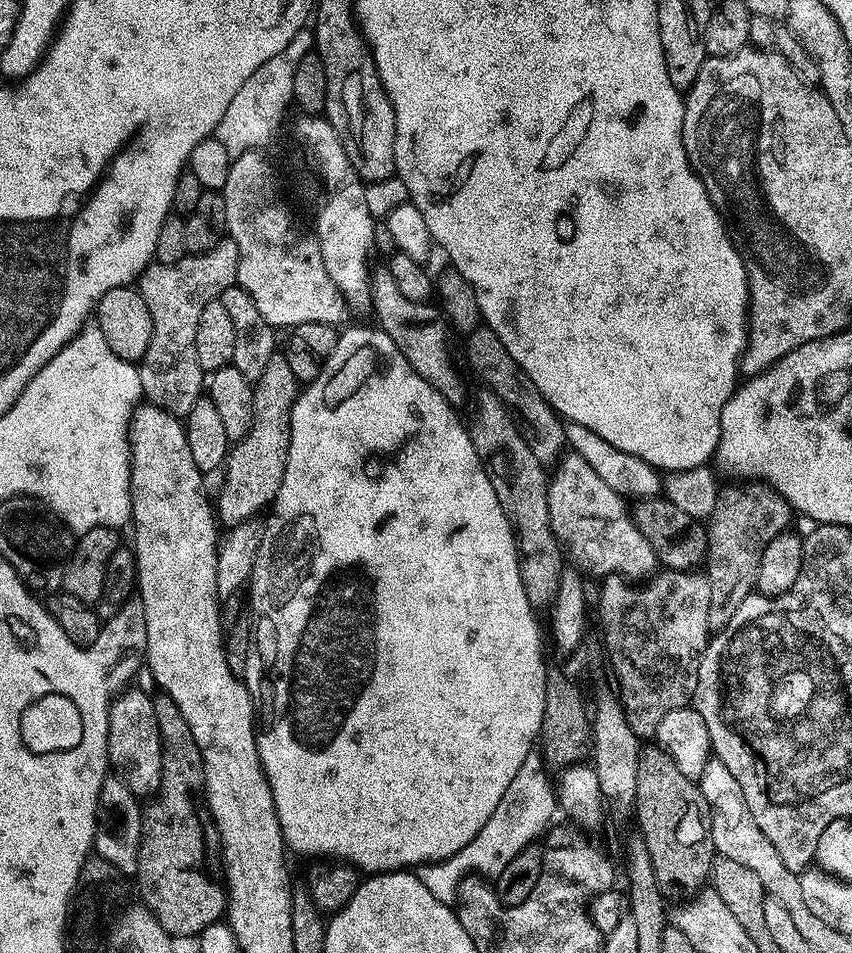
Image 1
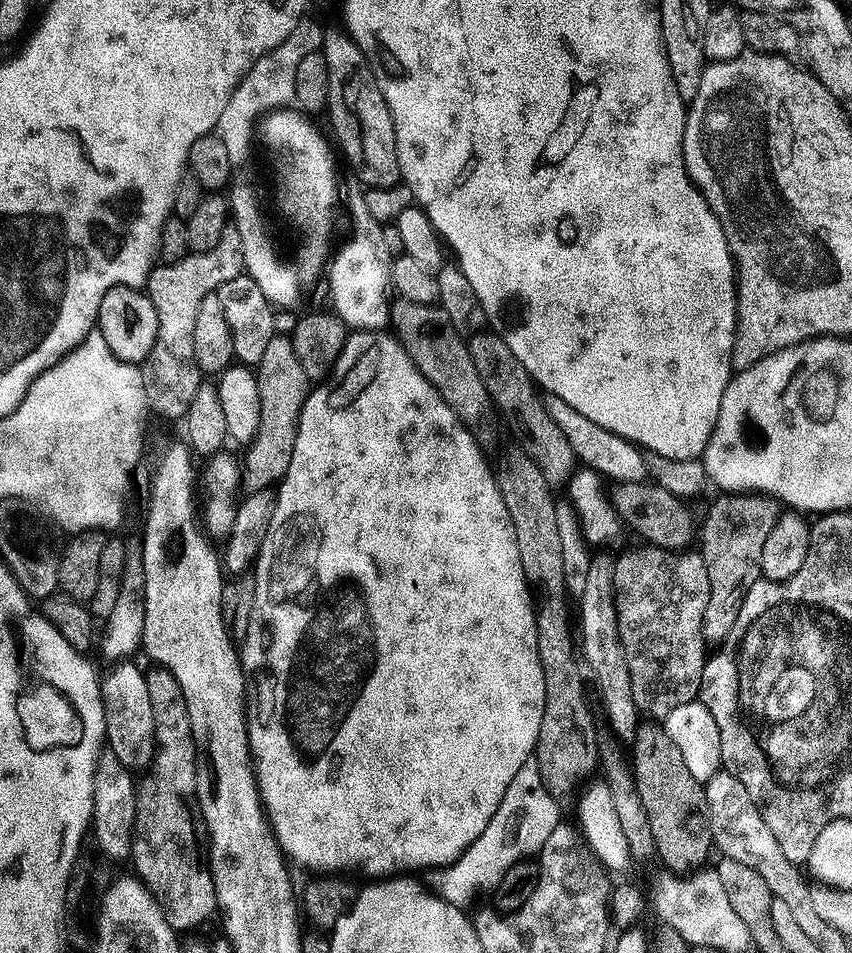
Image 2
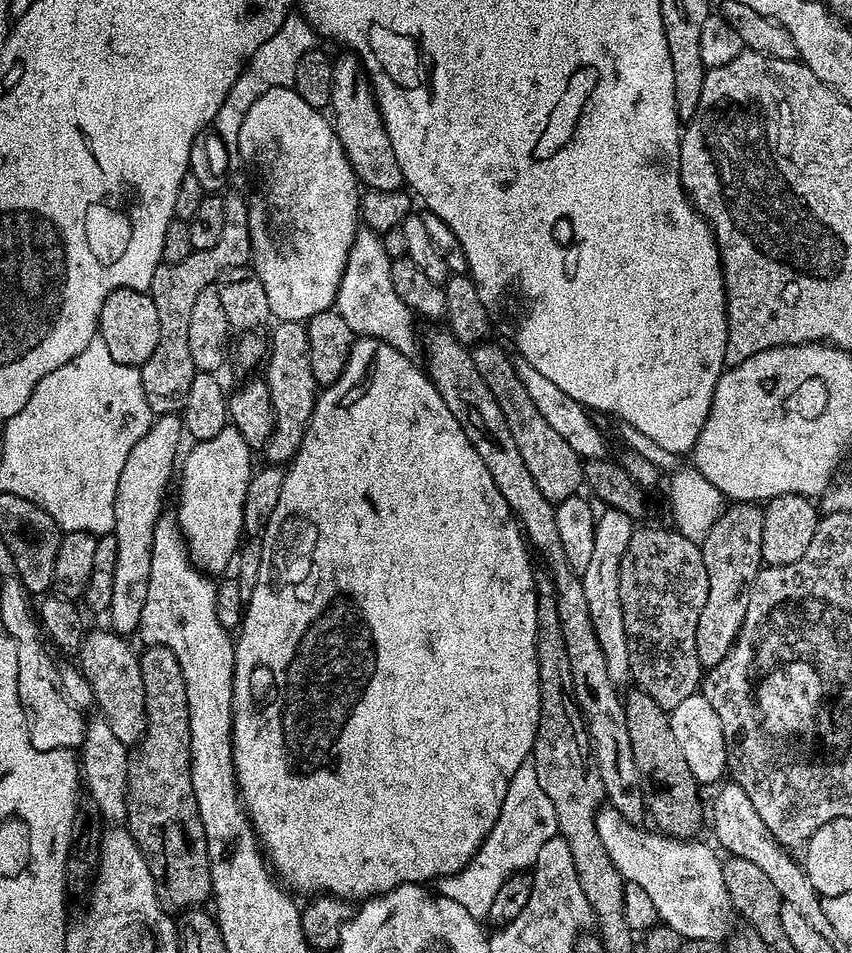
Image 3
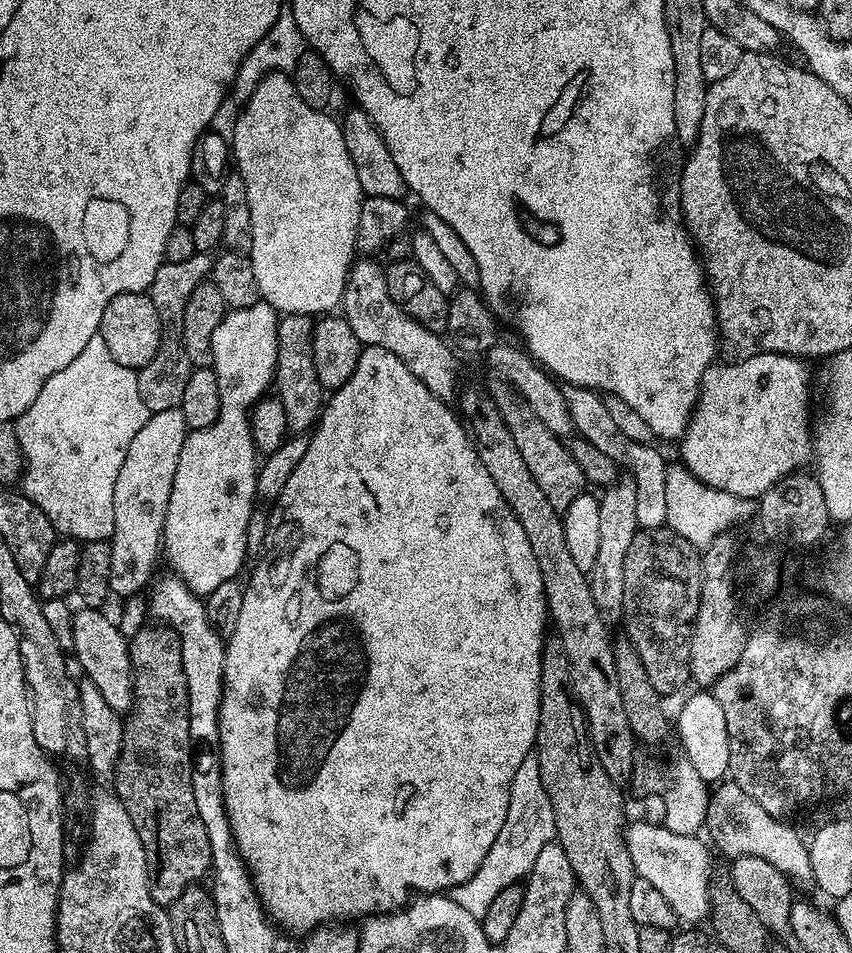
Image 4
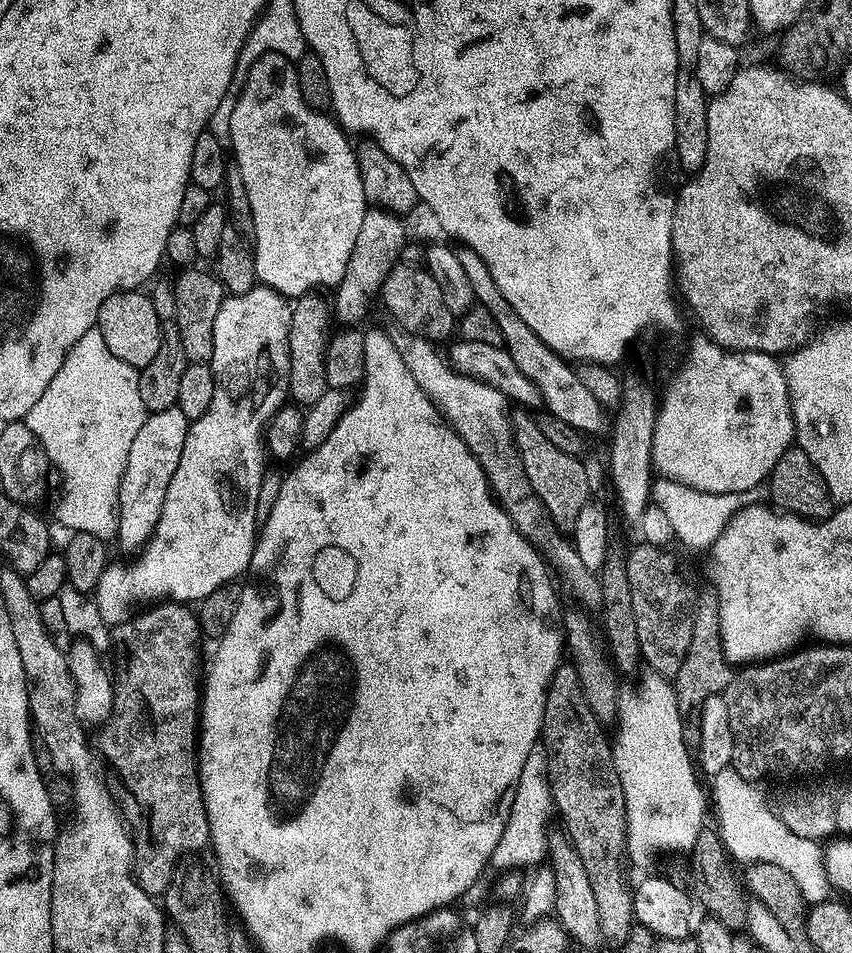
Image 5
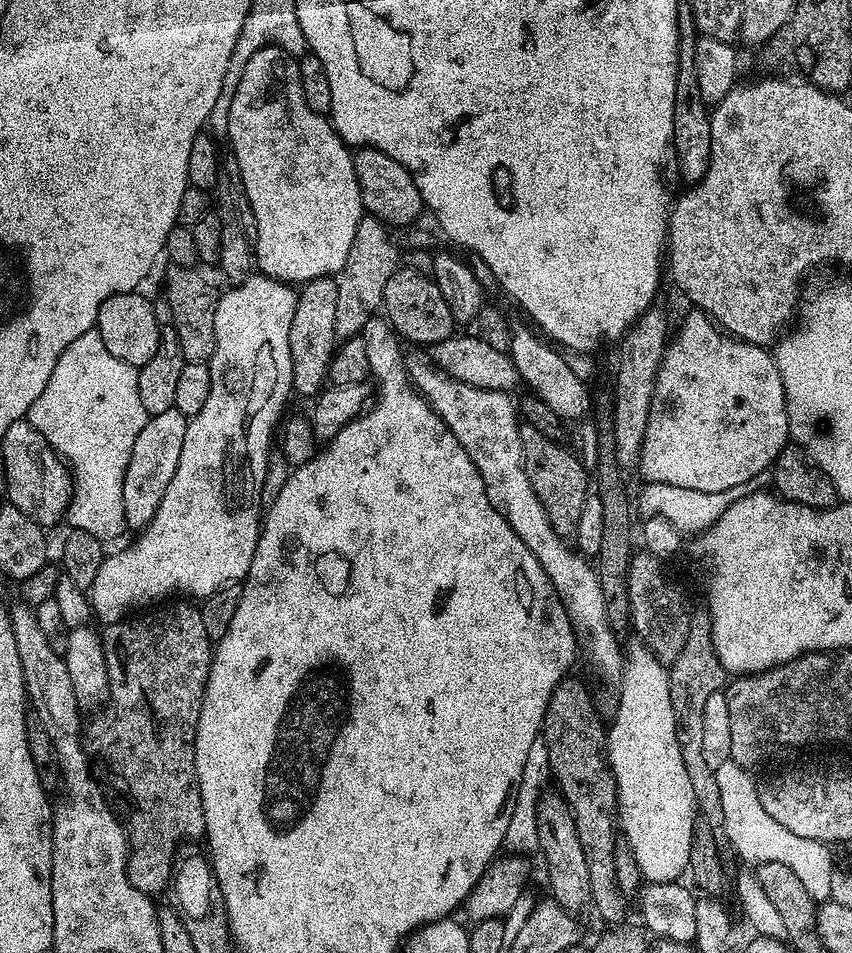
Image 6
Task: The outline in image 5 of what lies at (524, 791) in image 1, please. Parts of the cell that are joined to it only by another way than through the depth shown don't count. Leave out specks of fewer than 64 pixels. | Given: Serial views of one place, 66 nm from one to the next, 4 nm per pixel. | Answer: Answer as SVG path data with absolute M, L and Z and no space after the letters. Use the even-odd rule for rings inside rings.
M538 746L530 750L525 764L522 765L522 778L518 778L518 790L514 790L510 818L506 822L506 830L502 830L502 838L498 838L498 846L494 846L491 867L497 868L500 874L516 870L512 868L535 869L548 855L548 819L553 819L553 816L552 795L548 785L548 763L543 747Z

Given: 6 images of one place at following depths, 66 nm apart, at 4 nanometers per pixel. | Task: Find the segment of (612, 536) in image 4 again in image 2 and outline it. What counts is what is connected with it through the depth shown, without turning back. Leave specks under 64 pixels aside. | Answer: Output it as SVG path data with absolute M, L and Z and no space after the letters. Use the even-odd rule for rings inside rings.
M602 554L595 555L586 576L584 592L579 597L580 624L578 620L578 636L582 638L580 650L582 658L590 664L590 668L598 680L598 688L606 710L611 728L624 744L631 743L640 725L640 712L634 702L633 683L630 682L629 664L621 638L618 634L616 597L613 590L614 560Z

